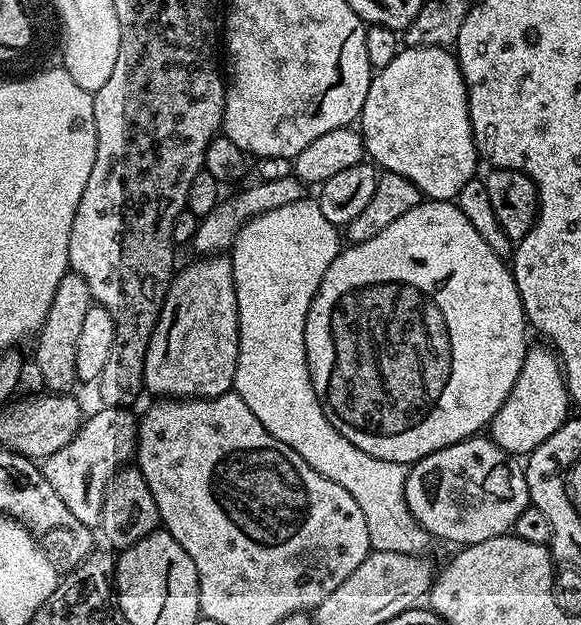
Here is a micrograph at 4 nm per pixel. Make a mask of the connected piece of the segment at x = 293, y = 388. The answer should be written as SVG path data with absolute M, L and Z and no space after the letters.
M313 197L291 201L291 205L279 205L279 209L259 213L241 227L231 248L235 301L239 313L239 357L233 391L247 401L247 409L259 417L259 425L263 425L271 437L283 441L283 445L291 445L291 449L295 449L295 453L299 453L299 457L303 457L315 473L327 477L327 481L335 481L335 485L343 485L343 489L355 497L359 509L363 509L363 517L367 517L369 545L373 551L421 555L421 543L431 543L431 536L409 511L405 500L410 468L403 463L371 457L371 453L363 453L363 449L355 449L355 445L351 445L351 441L347 441L347 437L343 437L343 433L327 421L327 413L323 413L323 405L319 405L319 397L315 397L315 385L311 385L305 344L307 313L323 281L323 273L327 273L327 265L331 265L342 250L343 239L339 228L323 217L323 209L319 209Z

